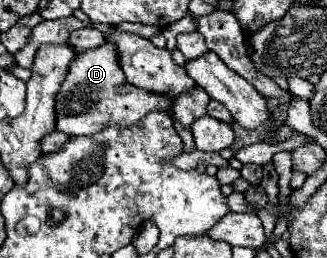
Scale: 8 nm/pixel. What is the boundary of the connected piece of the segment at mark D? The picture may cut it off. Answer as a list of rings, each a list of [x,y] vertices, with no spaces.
[[[100,46],[78,54],[74,62],[68,66],[68,74],[62,82],[62,88],[56,94],[56,132],[70,136],[86,136],[96,134],[112,124],[132,126],[142,120],[152,110],[170,110],[172,102],[162,94],[148,94],[146,90],[136,92],[116,92],[124,86],[124,72],[118,66],[118,54],[114,54],[114,46]]]

